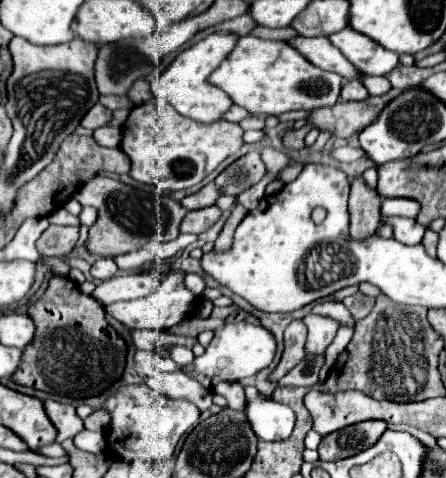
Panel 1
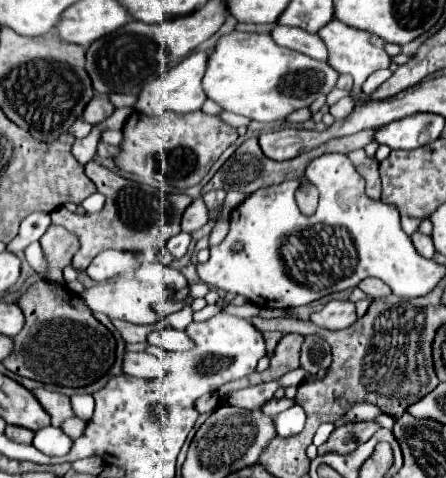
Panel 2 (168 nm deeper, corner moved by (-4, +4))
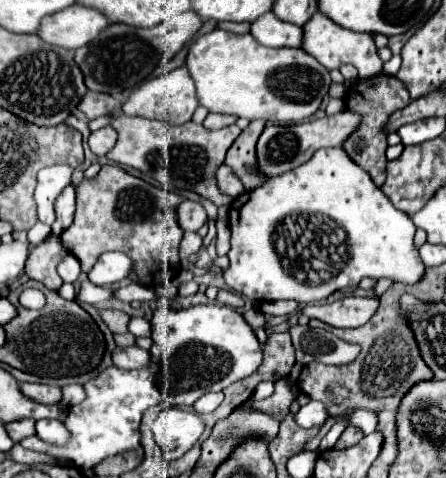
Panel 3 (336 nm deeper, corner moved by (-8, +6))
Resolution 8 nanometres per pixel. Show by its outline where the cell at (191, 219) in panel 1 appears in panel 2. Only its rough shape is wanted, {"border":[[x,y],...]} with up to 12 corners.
{"border":[[196,198],[182,216],[182,230],[194,232],[208,222],[208,208]]}

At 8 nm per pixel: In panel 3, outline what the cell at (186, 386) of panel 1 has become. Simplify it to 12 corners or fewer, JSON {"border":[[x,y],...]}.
{"border":[[138,346],[116,348],[112,360],[118,368],[138,370],[150,364],[148,350]]}

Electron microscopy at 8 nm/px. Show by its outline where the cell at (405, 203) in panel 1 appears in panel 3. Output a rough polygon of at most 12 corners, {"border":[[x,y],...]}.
{"border":[[342,146],[230,204],[228,290],[416,284],[416,226]]}

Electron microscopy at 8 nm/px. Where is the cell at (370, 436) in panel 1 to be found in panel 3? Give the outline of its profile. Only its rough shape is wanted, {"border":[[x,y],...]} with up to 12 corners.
{"border":[[350,426],[338,438],[334,450],[344,450],[364,438],[362,430]]}

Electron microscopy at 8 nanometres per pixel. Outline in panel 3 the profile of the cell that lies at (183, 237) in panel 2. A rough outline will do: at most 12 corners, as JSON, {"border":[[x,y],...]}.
{"border":[[184,232],[180,242],[180,264],[190,270],[190,256],[202,246],[198,232]]}

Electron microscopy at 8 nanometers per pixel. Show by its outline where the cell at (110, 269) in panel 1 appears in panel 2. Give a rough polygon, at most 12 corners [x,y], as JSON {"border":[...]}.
{"border":[[100,252],[86,274],[94,282],[134,272],[130,252]]}

